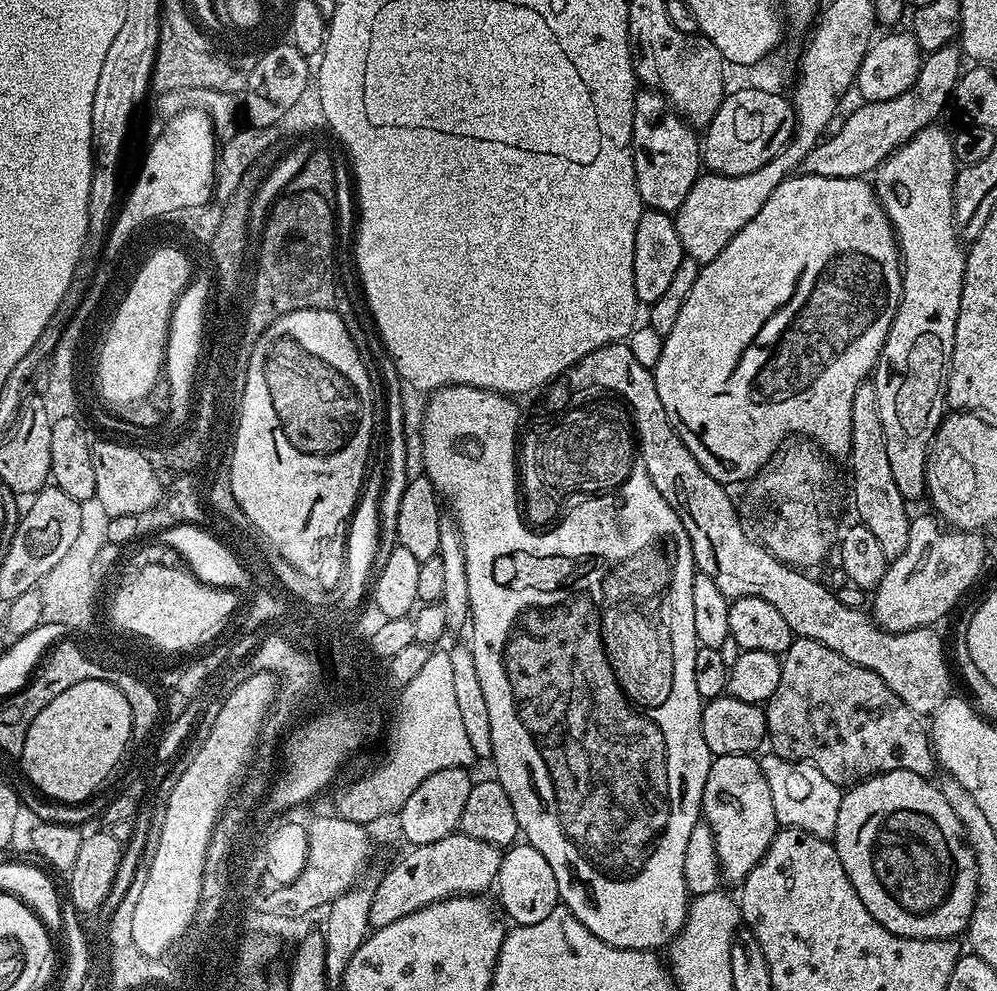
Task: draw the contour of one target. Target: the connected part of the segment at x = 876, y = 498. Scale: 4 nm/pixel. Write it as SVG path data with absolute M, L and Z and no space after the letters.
M865 382L854 390L854 402L850 406L850 451L846 457L852 471L852 500L856 503L859 523L864 524L870 534L882 546L882 554L891 562L897 560L910 542L910 512L907 512L904 495L894 483L890 457L886 454L886 430L882 430L882 414L878 410L876 385Z

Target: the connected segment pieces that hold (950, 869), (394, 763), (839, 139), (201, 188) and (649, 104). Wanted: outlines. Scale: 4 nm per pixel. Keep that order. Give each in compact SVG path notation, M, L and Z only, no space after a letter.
M890 770L880 773L879 776L869 776L859 784L851 785L840 797L834 843L838 858L842 858L846 878L850 878L854 890L858 890L858 898L862 898L862 906L866 906L866 910L870 910L874 919L882 926L886 926L886 930L906 938L950 940L959 937L959 932L961 935L967 929L968 923L972 921L972 914L976 910L976 894L980 891L980 883L976 880L976 859L972 853L972 847L964 838L964 831L960 828L954 810L947 804L946 798L942 798L942 794L929 777L910 774L910 770Z
M429 651L422 671L404 688L399 689L400 705L387 729L388 753L373 772L348 784L336 796L335 811L355 824L372 826L383 816L399 813L400 807L422 786L430 774L447 768L468 768L476 752L464 725L460 696L456 693L456 668L444 652Z
M954 44L941 50L927 53L921 61L915 85L898 98L886 102L865 101L842 124L834 136L816 144L803 159L800 170L803 175L828 178L865 177L875 171L885 158L914 134L931 127L947 100L955 93L956 84L962 74L961 49Z
M197 108L182 110L176 117L170 117L165 128L156 136L156 141L144 156L144 165L128 192L128 201L119 209L111 228L116 231L116 240L136 225L136 220L145 220L168 209L199 204L208 196L212 171L212 118L206 111Z
M655 90L636 93L632 161L641 205L653 212L675 214L682 202L686 202L686 194L690 194L696 179L702 175L702 140L697 129Z

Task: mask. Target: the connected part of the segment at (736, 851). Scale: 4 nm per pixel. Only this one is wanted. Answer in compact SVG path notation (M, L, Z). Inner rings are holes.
M730 754L713 759L702 790L702 820L714 834L721 877L743 882L770 850L770 842L778 831L774 798L770 798L770 786L755 755Z

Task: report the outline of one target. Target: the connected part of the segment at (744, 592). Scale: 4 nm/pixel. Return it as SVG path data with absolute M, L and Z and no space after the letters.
M626 342L607 344L586 354L586 358L582 358L568 370L566 380L569 380L576 390L597 388L621 396L625 404L632 409L632 422L636 425L640 457L642 462L646 462L646 474L650 474L650 482L654 482L662 498L666 498L668 505L678 514L690 538L696 571L714 578L714 583L718 585L718 590L722 590L722 594L726 594L732 600L762 598L762 602L770 602L770 606L774 606L774 610L782 614L786 626L790 626L793 637L822 642L822 646L830 646L830 650L842 654L842 658L878 674L878 678L882 678L882 682L886 682L886 686L890 686L890 690L894 690L894 694L898 694L898 698L902 698L902 702L906 702L906 706L910 706L910 710L921 718L931 717L932 713L942 706L942 702L946 702L948 697L953 695L952 676L948 673L944 644L940 641L935 627L915 628L909 632L889 632L888 629L880 627L864 608L842 606L842 602L838 602L836 593L829 590L824 582L819 579L811 580L808 577L811 575L774 558L774 554L767 552L763 544L750 535L737 505L735 503L732 505L732 500L728 497L729 489L714 478L710 478L710 474L706 474L706 470L698 466L694 454L686 450L682 438L678 438L670 418L666 418L662 398L658 398L658 386L652 377L652 369L639 364Z

